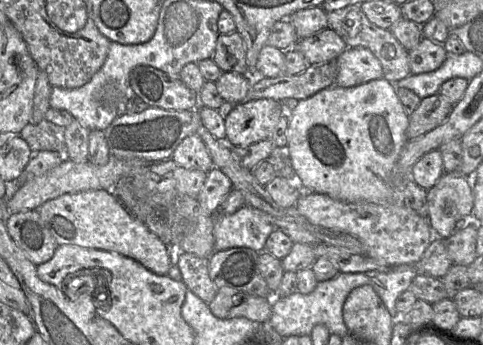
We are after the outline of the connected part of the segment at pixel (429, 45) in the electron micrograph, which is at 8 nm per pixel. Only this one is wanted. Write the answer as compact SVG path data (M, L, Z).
M422 37L408 55L410 73L415 75L436 70L444 63L448 53L443 44Z

